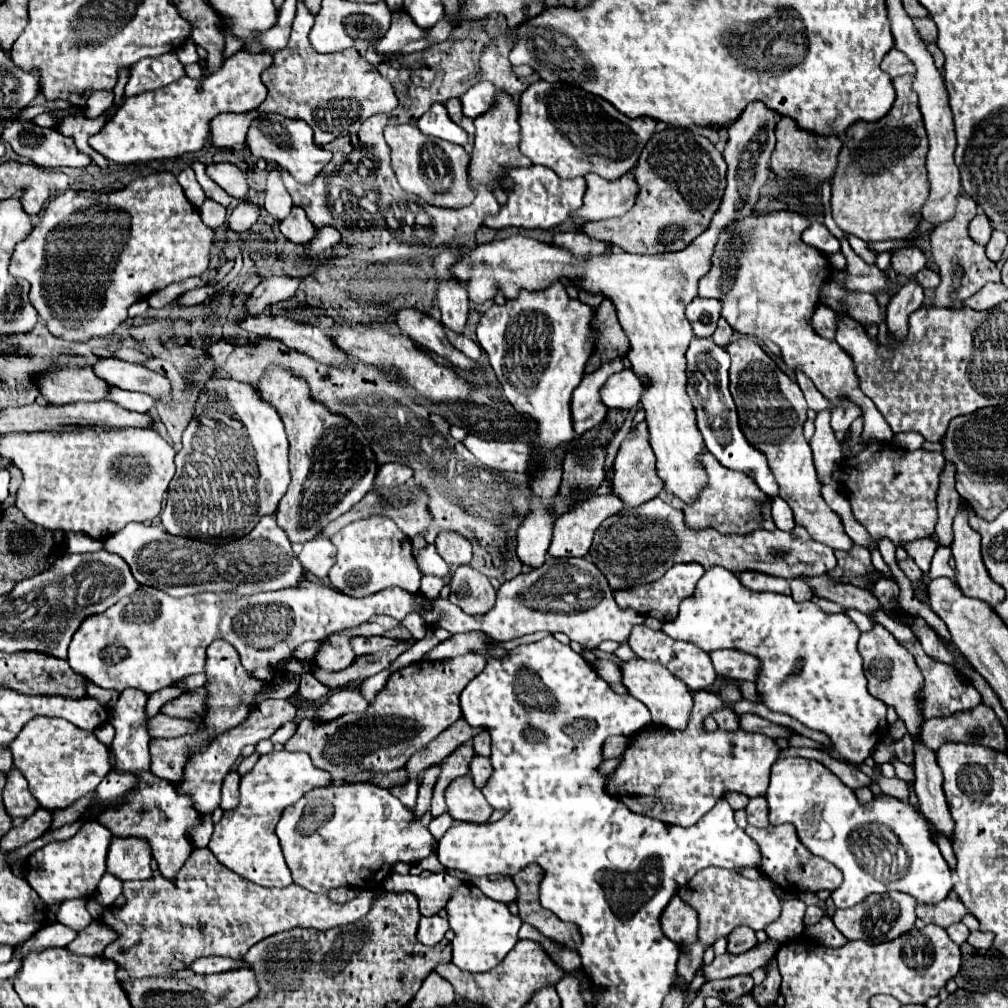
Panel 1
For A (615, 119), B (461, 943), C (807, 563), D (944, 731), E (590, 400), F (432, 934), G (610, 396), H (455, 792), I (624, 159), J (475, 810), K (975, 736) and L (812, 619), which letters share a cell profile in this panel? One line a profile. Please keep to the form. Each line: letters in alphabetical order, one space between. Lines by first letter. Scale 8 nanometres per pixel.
A I
B
C
D K
E
F
G
H J
L

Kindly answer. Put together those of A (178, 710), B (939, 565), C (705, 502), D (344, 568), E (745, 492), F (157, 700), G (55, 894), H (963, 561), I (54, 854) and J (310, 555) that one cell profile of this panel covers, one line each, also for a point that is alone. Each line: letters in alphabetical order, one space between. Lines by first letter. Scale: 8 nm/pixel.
A
B
C E
D
F
G I
H
J

